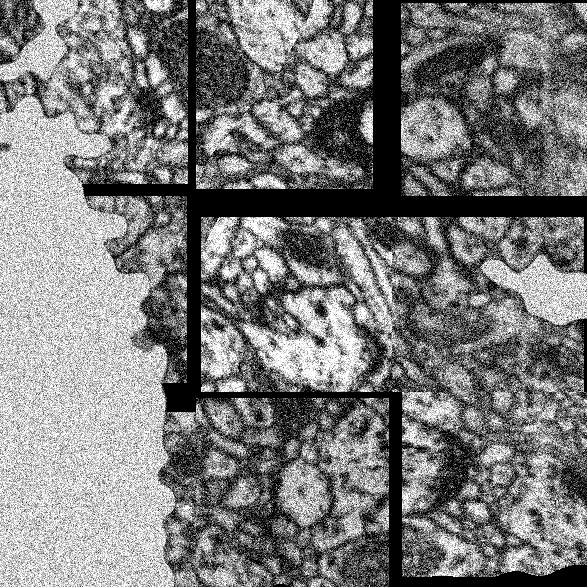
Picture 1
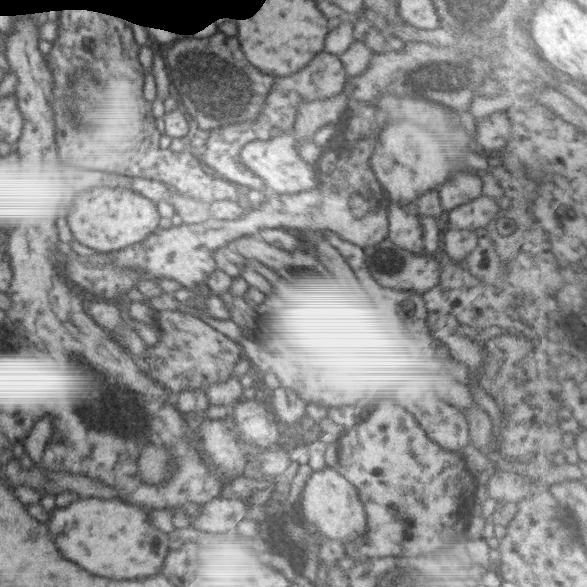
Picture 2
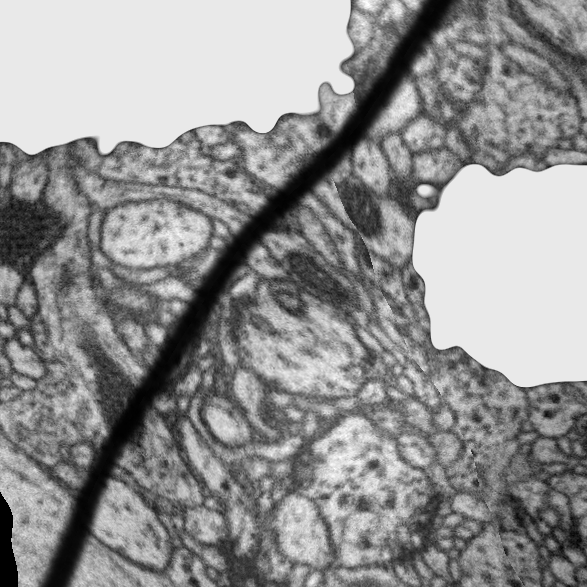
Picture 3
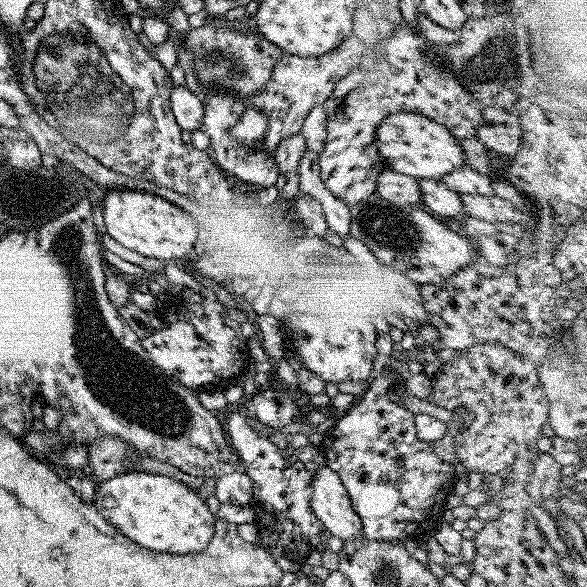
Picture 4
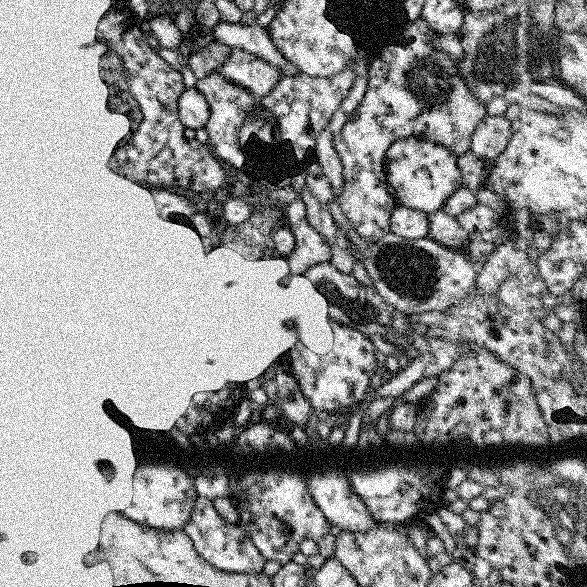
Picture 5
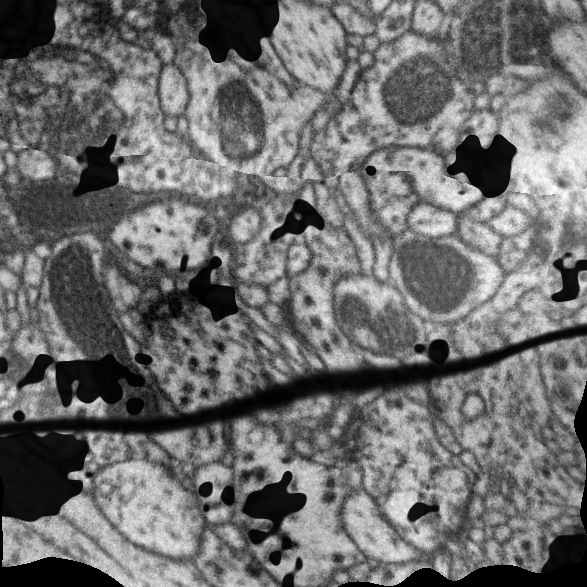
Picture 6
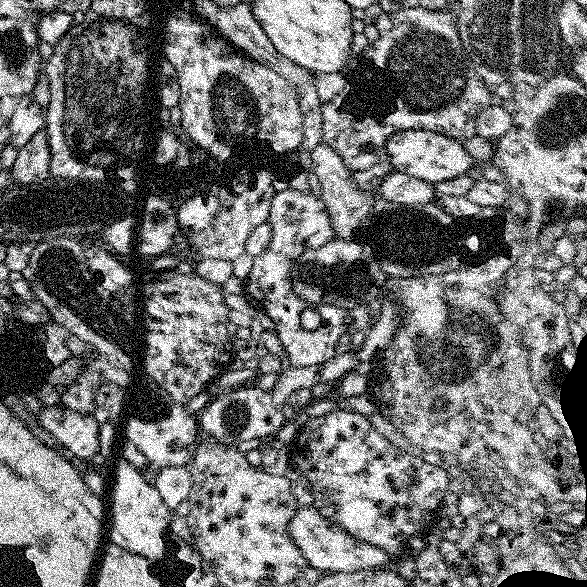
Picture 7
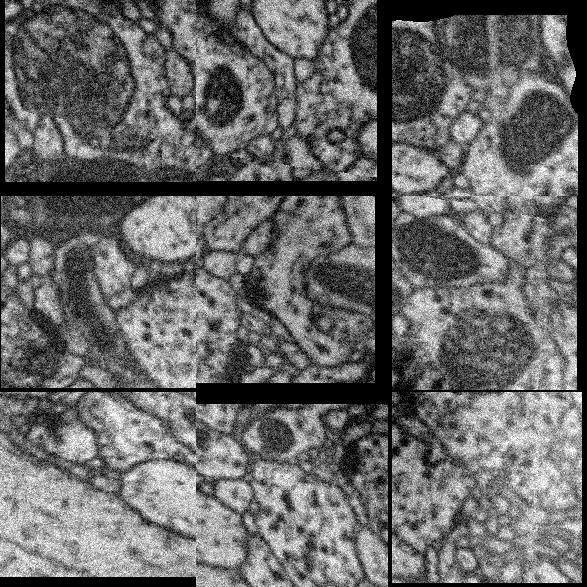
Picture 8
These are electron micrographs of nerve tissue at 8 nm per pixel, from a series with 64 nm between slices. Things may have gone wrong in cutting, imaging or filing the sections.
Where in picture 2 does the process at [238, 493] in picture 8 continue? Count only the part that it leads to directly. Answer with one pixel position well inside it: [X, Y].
[220, 516]

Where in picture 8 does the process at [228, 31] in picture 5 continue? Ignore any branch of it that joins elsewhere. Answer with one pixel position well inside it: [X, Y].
[244, 28]

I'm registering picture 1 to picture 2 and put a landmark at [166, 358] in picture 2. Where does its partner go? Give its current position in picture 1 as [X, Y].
[166, 320]

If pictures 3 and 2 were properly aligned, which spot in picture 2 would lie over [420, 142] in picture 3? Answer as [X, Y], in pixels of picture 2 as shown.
[456, 198]

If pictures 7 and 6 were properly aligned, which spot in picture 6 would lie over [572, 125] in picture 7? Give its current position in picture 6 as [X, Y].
[557, 124]

